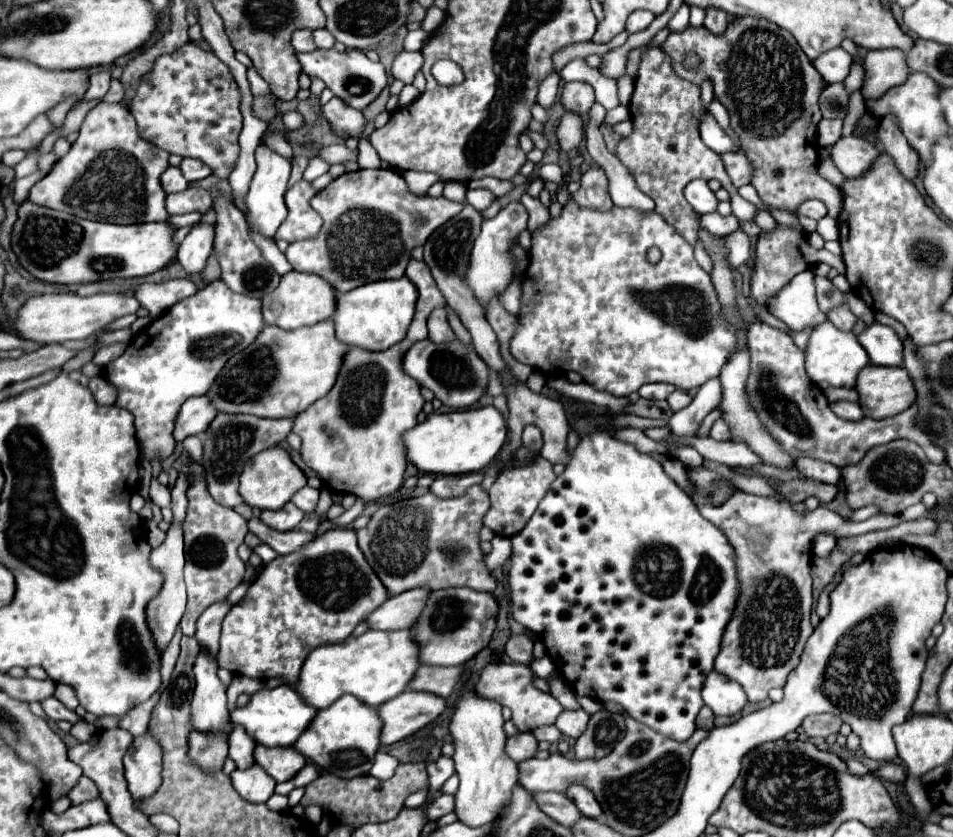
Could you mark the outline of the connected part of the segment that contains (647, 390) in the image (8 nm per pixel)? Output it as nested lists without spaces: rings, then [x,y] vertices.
[[[644,384],[638,392],[642,398],[666,400],[674,390],[676,390],[676,386],[672,386],[672,384]]]

